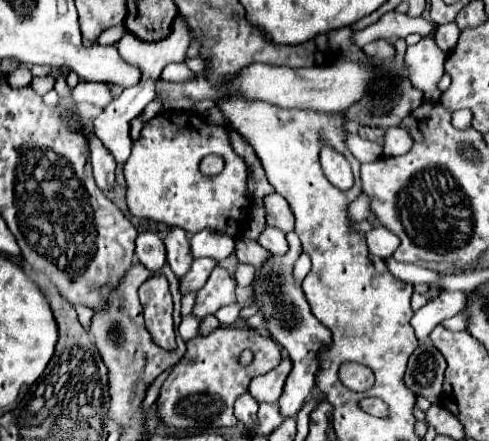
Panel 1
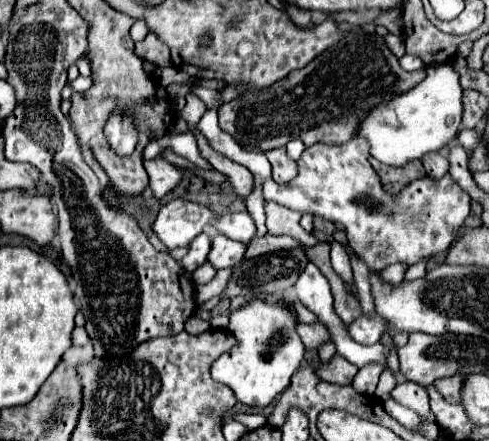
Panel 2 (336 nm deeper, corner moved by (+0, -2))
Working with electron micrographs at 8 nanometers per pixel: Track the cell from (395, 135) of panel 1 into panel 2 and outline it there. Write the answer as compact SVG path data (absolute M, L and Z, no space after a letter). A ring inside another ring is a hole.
M451 63L429 65L427 77L411 89L411 93L395 97L395 101L387 101L387 105L373 109L367 115L367 121L363 121L359 135L369 139L371 155L375 159L391 167L401 167L413 159L421 159L429 151L441 151L455 139L463 113L461 95L463 89L459 73Z

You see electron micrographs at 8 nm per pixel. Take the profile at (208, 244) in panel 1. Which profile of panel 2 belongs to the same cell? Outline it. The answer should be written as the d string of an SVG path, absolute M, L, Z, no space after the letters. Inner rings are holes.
M227 213L215 221L215 229L217 229L217 233L221 233L229 239L241 241L245 245L255 235L255 223L249 217L249 213Z

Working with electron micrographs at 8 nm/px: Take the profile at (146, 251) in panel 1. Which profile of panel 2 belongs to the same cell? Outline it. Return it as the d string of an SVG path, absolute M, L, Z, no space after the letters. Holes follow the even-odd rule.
M173 199L159 209L153 233L169 251L173 251L177 247L187 247L209 221L213 221L213 213L207 207Z

